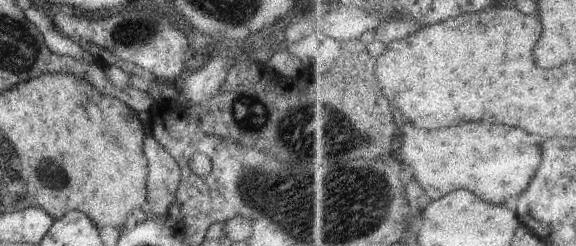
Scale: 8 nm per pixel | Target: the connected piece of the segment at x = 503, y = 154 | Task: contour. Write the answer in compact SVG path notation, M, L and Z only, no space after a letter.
M467 122L459 124L455 128L445 128L445 130L419 130L407 124L401 128L399 136L403 132L403 144L401 144L401 156L403 160L413 168L414 176L424 188L427 196L432 200L439 200L445 195L458 191L459 188L471 190L481 200L502 205L509 200L521 196L533 176L537 174L541 162L543 162L543 150L539 144L533 142L533 136L523 130L523 128L513 128L513 126L503 126L503 124L485 124L485 122Z

